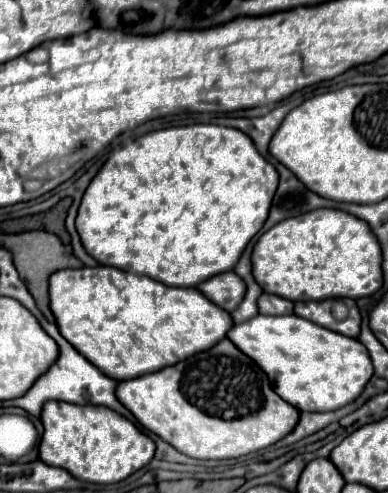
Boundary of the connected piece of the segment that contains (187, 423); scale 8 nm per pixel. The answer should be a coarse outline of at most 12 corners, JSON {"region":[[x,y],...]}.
{"region":[[228,339],[120,381],[144,429],[232,459],[300,415]]}

